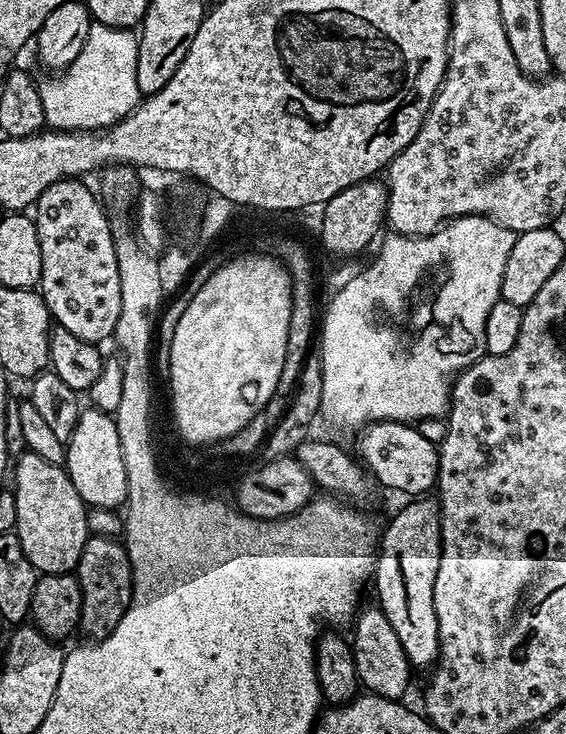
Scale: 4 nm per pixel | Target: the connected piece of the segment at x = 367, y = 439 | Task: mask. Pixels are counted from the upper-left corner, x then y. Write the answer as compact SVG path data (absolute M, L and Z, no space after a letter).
M382 420L367 425L359 433L361 436L358 456L374 477L375 483L385 484L396 492L405 492L405 497L408 498L423 497L436 488L436 475L440 465L437 445L431 444L416 428L419 427L408 422Z

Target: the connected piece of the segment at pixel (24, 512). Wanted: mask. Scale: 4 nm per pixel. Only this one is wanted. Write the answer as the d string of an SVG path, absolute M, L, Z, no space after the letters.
M25 450L15 461L14 472L15 468L17 522L14 531L22 542L22 550L26 550L26 558L30 558L37 573L71 573L90 537L84 499L74 490L74 482L61 465L51 464L34 452Z

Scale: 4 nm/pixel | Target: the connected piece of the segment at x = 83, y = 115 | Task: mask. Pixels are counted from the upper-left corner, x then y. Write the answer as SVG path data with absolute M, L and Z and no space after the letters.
M93 23L90 26L90 34L86 38L86 42L82 46L82 54L78 54L78 58L74 58L74 62L70 62L70 66L63 69L53 80L48 80L45 84L39 85L40 97L44 103L44 122L49 129L59 130L62 132L91 132L93 130L107 130L112 127L113 124L118 123L122 118L126 118L135 110L137 104L140 103L142 97L138 90L138 46L136 41L138 39L135 31L127 28L111 28L105 24Z

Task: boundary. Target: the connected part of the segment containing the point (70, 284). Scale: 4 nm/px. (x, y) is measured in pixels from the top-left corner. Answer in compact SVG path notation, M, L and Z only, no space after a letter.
M80 178L59 180L58 182L54 182L54 186L46 186L46 190L42 190L42 194L36 199L34 205L34 219L36 222L36 229L38 230L38 246L42 246L42 274L40 275L38 291L46 302L48 315L52 317L57 325L65 327L70 334L74 334L75 338L80 338L86 343L99 345L101 343L100 340L106 339L107 336L109 339L116 331L118 314L122 310L122 282L118 282L118 258L114 250L114 242L116 241L114 228L108 225L108 216L100 209L101 201L98 199L97 193L95 191L92 193L84 183L85 181Z

